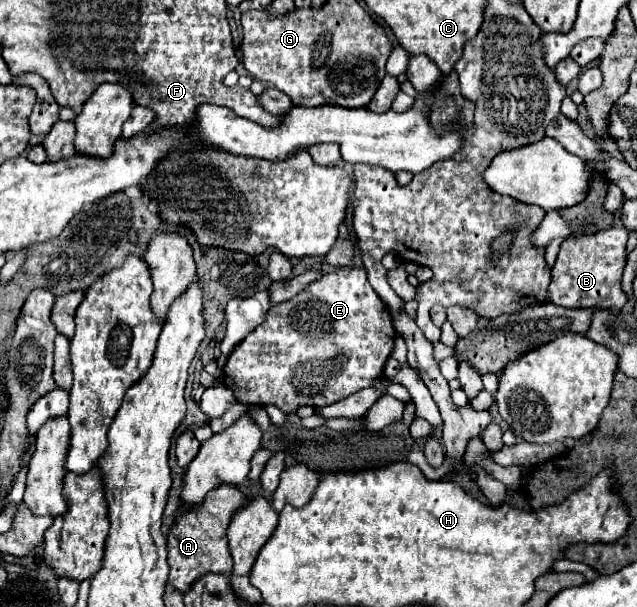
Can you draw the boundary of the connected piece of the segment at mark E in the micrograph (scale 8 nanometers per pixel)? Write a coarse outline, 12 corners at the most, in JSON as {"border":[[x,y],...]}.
{"border":[[366,269],[266,313],[224,367],[292,413],[370,387],[396,329]]}

